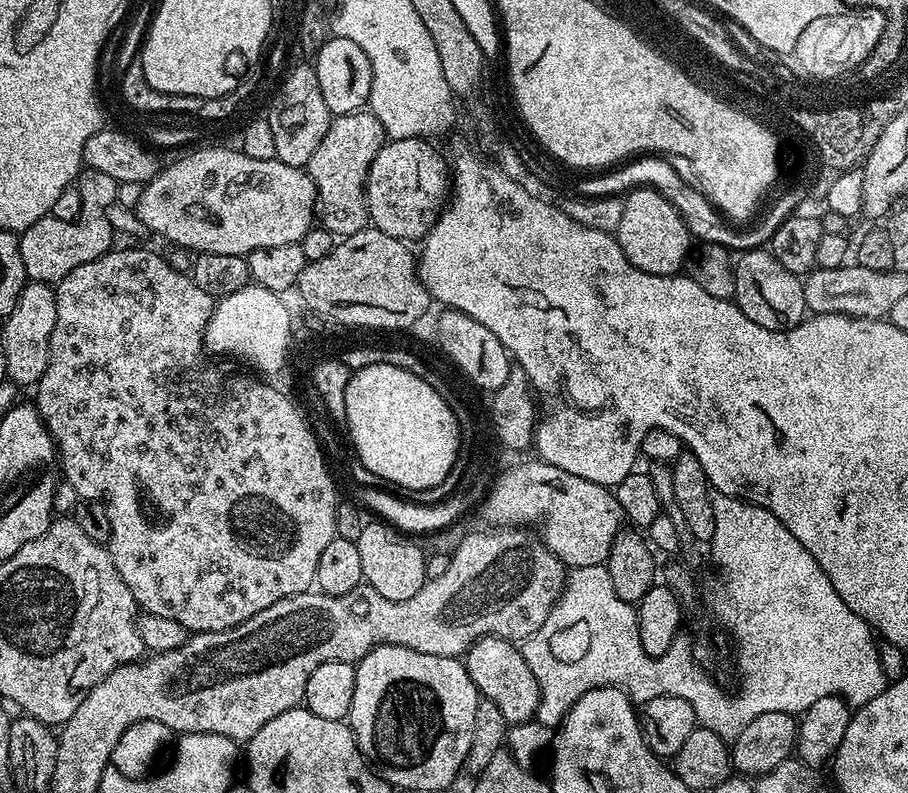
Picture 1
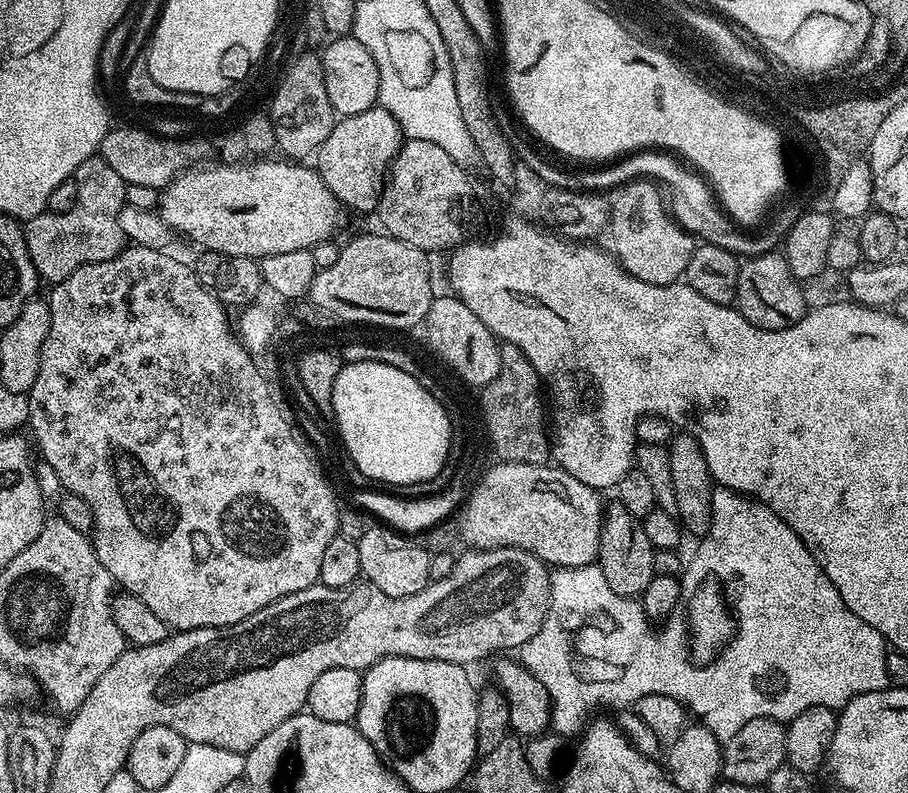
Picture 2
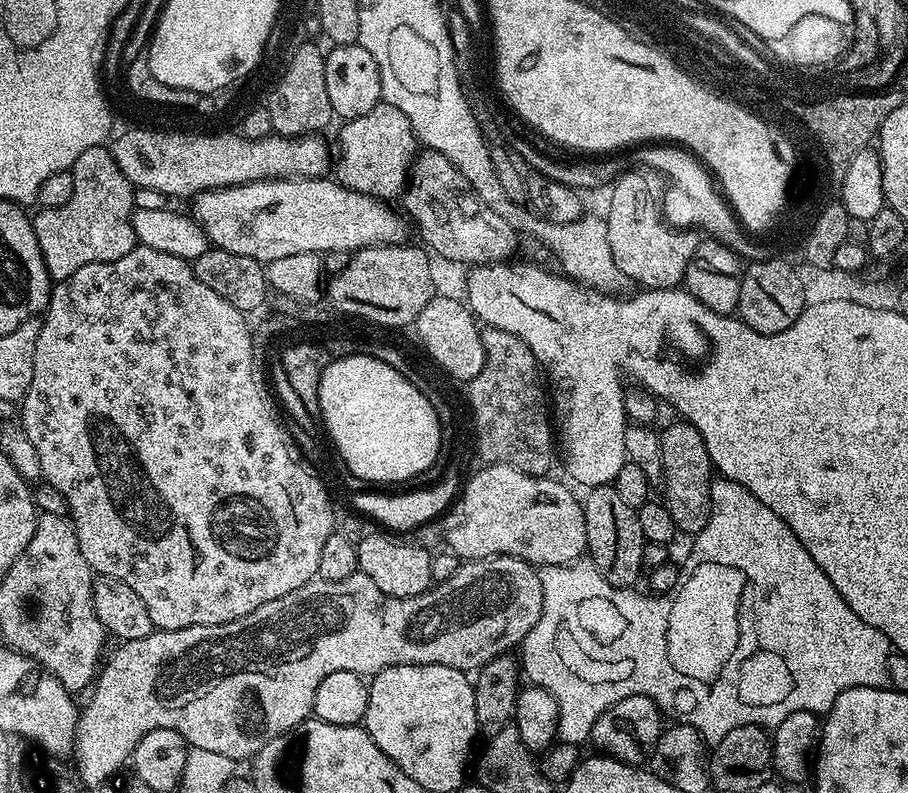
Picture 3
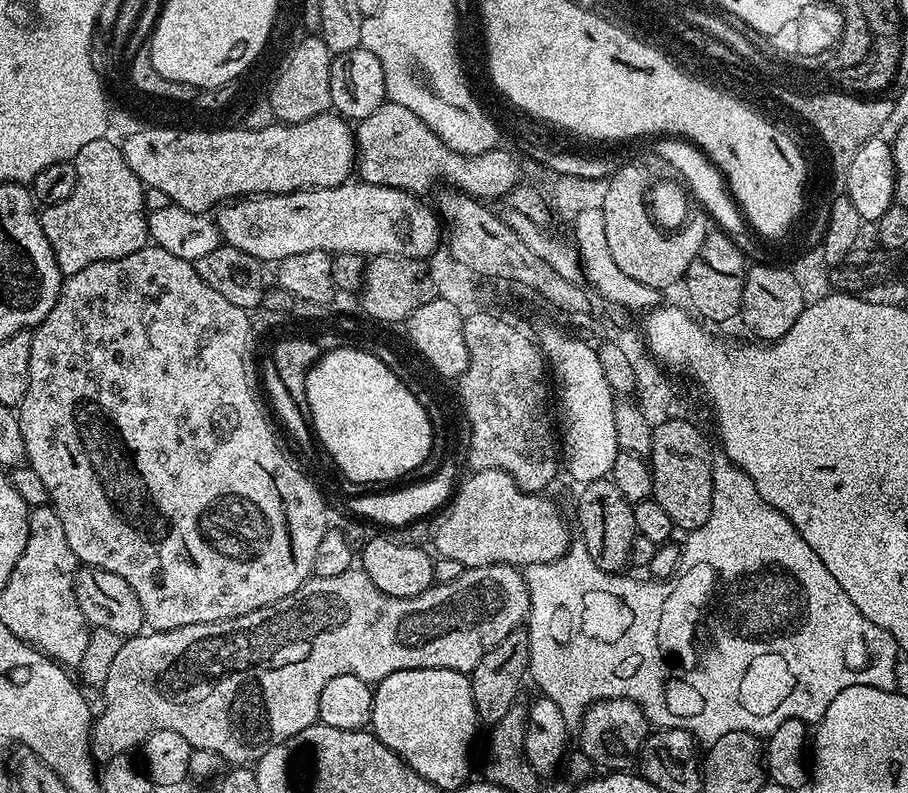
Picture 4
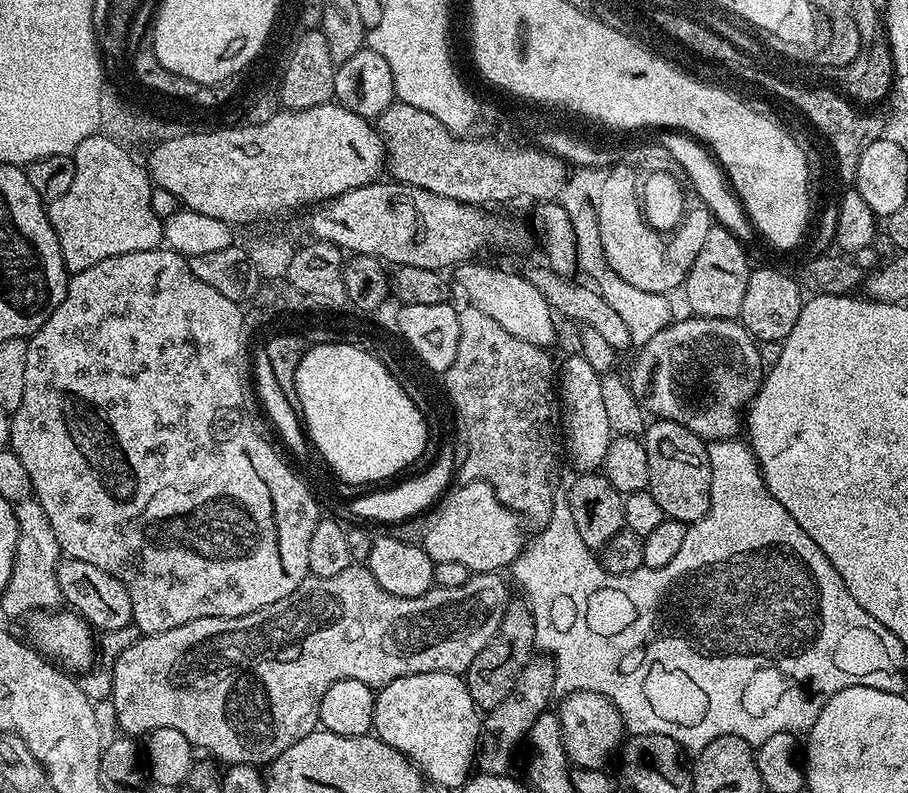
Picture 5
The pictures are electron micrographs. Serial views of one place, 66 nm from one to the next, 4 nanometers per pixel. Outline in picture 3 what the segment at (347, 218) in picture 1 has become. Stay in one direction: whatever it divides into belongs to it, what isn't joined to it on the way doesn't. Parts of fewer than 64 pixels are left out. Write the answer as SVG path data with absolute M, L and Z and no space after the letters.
M382 102L374 106L374 110L362 114L362 118L347 121L343 127L340 132L340 157L334 160L335 179L358 194L385 202L395 201L395 196L397 199L403 193L418 155L418 140L410 119L397 107Z

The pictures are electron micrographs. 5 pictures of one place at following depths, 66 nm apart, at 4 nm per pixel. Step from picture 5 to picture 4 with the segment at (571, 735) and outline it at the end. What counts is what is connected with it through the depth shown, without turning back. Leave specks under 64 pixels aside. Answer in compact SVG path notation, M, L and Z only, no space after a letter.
M598 700L584 711L584 716L578 725L580 731L579 751L586 754L586 758L600 770L624 770L629 767L628 760L641 755L644 742L650 735L650 725L643 708L633 700Z

